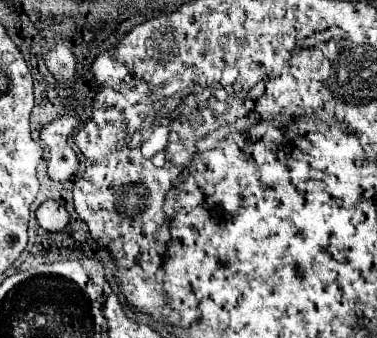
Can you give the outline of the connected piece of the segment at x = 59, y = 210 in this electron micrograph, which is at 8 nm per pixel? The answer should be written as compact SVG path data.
M46 200L36 210L36 220L38 220L38 224L44 230L48 230L48 232L60 232L70 222L70 214L66 212L66 208L60 202Z

